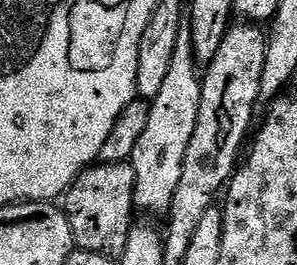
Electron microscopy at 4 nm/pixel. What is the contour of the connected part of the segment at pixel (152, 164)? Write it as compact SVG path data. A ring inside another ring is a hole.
M189 23L180 26L180 38L176 38L176 50L172 50L172 62L168 74L160 86L160 94L149 101L148 126L132 157L136 186L134 187L134 206L139 213L169 213L172 198L176 198L176 186L180 186L180 174L184 174L184 154L188 154L188 142L196 130L196 118L200 114L200 94L202 76L200 65L194 57L192 34Z

